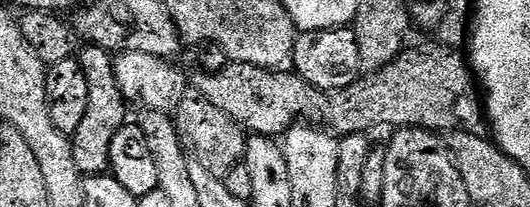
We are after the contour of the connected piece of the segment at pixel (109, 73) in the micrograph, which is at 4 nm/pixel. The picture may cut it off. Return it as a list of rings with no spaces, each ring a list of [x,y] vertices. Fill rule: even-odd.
[[[86,45],[81,50],[80,60],[82,70],[86,72],[90,91],[88,112],[84,115],[84,120],[80,122],[80,127],[76,127],[76,131],[72,135],[74,158],[78,170],[84,175],[102,175],[110,167],[112,139],[116,139],[116,133],[120,131],[122,125],[127,124],[126,108],[128,108],[128,102],[116,83],[114,57],[108,50],[95,45]]]

